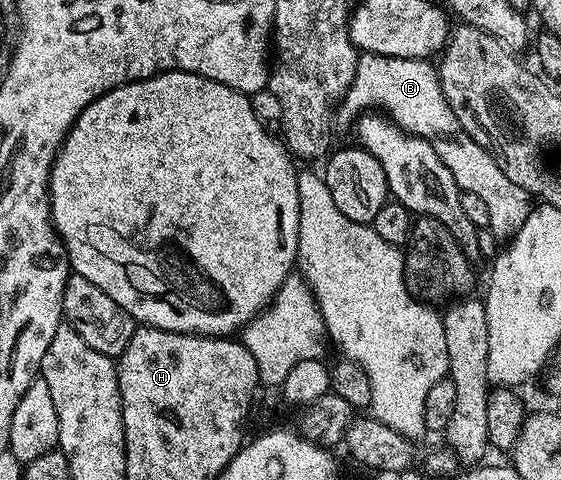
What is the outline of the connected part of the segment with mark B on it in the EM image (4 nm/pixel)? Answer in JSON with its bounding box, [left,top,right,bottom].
[348,53,532,239]

